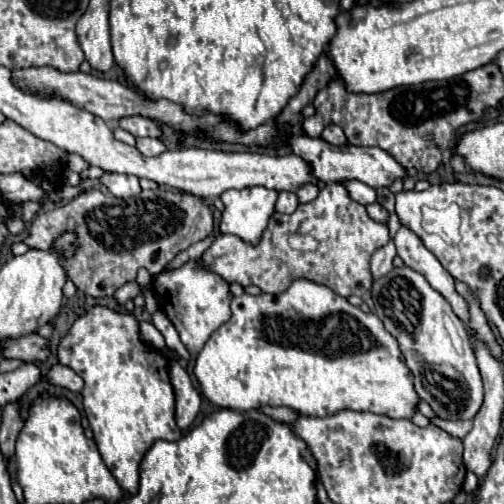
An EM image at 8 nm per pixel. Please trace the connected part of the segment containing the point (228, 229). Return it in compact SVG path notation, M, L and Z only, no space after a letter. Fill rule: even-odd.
M242 188L228 190L220 196L226 210L222 214L220 232L236 234L250 244L256 244L274 214L274 204L278 198L276 190L270 188Z

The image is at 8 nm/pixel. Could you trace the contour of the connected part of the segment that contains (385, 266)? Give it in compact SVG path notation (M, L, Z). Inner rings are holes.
M390 238L390 242L382 248L378 248L372 256L372 278L374 280L386 276L392 270L392 258L394 256L396 256L396 247L394 240Z

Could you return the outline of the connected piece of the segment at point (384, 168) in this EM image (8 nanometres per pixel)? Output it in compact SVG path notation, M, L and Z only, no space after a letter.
M290 136L288 144L292 146L294 154L304 156L312 164L312 172L316 172L316 178L322 182L344 182L344 180L360 180L372 188L390 186L396 178L404 178L406 170L388 156L382 148L362 148L362 146L334 146L324 142L322 138L310 138L310 136Z

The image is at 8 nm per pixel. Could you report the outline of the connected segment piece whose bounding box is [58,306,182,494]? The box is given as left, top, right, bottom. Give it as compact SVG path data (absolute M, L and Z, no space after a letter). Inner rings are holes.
M94 306L84 316L80 316L68 330L68 334L62 338L58 346L58 358L60 364L72 368L78 376L84 378L84 412L94 432L94 442L104 464L126 494L136 494L138 464L144 452L156 440L180 440L182 436L182 430L174 420L174 390L168 378L166 356L142 342L138 334L138 320L132 314L122 314L104 306Z

